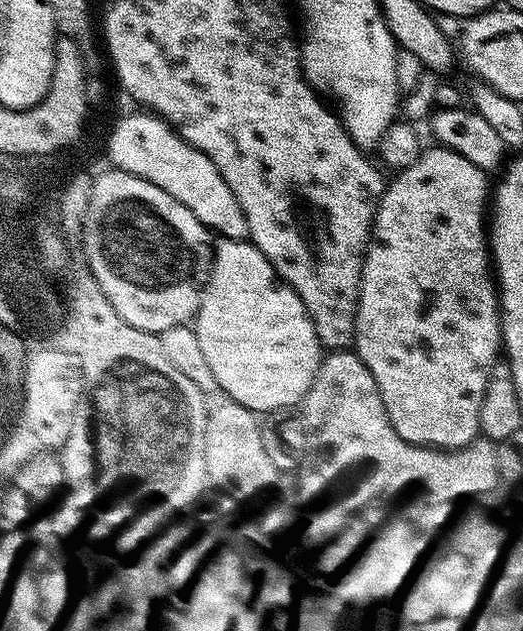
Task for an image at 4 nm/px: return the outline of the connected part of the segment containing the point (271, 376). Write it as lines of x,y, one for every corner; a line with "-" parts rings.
227,239
219,242
219,244
214,247
214,257
210,265
210,277
207,279
205,287
202,288
202,300
198,306
198,314
192,323
196,337
200,341
200,349
212,369
214,382
219,388
222,386
222,391
226,394
223,396
227,400
244,405
255,413
269,413
297,408
302,400
306,398
308,389
312,385
312,381
318,372
318,367
324,358
324,348
316,337
316,329
308,317
308,309
304,309
304,301
300,301
297,293
275,273
274,267
266,260
264,253
260,253
260,249
254,246
253,243
237,239

